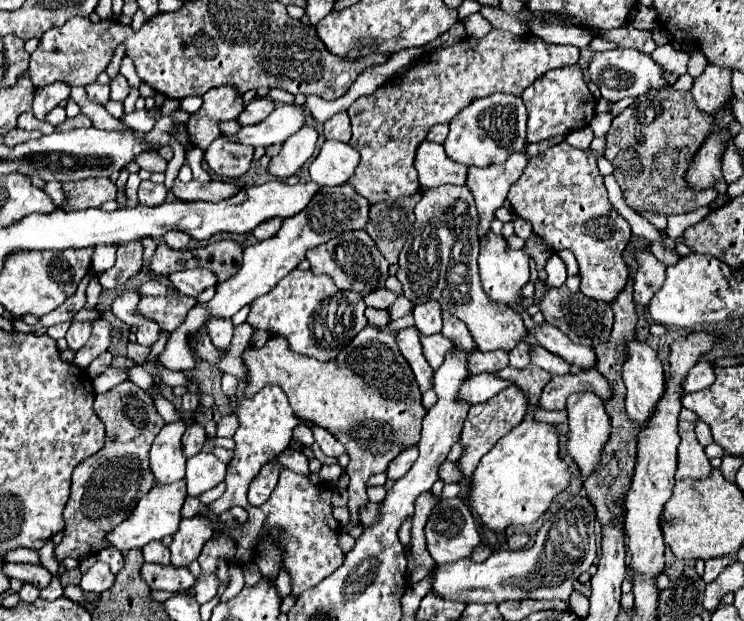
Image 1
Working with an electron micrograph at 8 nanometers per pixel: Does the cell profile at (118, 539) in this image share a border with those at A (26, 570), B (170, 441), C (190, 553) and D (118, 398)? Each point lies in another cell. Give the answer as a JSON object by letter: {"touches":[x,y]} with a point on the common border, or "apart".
{"A":"apart","B":{"touches":[169,483]},"C":{"touches":[177,527]},"D":{"touches":[128,515]}}

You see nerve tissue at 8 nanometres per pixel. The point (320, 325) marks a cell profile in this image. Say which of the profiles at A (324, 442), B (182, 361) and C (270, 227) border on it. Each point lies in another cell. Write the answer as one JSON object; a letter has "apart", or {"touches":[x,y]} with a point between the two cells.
{"A":"apart","B":{"touches":[272,287]},"C":"apart"}

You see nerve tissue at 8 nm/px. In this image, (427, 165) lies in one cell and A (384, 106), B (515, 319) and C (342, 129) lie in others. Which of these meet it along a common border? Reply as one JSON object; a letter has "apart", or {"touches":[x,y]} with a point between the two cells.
{"A":{"touches":[415,166]},"B":{"touches":[443,184]},"C":"apart"}

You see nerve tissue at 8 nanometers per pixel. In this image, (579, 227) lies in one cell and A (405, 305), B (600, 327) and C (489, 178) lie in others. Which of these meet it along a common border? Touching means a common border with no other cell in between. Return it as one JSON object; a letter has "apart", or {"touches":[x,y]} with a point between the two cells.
{"A":"apart","B":{"touches":[593,298]},"C":{"touches":[517,180]}}

